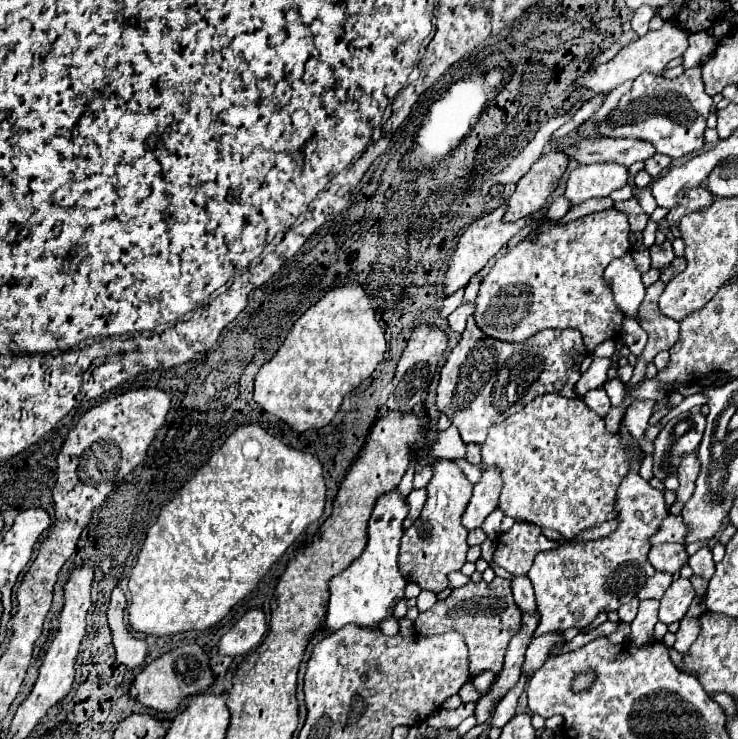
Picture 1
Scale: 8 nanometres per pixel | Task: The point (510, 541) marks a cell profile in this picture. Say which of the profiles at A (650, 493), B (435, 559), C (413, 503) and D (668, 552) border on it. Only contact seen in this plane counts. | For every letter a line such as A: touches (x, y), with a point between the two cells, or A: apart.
A: touches (538, 554)
B: apart
C: apart
D: apart

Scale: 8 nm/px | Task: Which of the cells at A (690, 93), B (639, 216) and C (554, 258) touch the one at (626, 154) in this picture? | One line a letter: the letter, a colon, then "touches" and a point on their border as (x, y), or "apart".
A: touches (633, 138)
B: apart
C: apart

